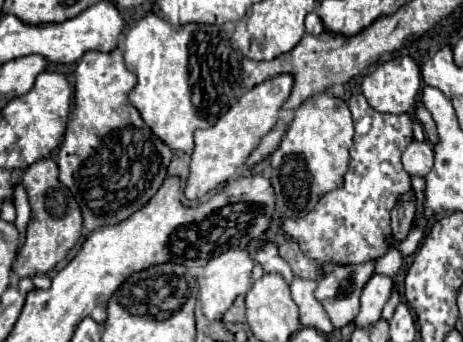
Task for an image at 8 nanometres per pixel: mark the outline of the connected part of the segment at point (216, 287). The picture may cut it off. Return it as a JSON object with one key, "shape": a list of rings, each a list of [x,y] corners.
{"shape":[[[228,250],[204,266],[202,276],[198,278],[198,286],[200,286],[202,312],[208,320],[220,320],[224,316],[224,312],[234,304],[234,300],[238,296],[244,296],[250,290],[252,268],[254,268],[254,260],[244,250]]]}

